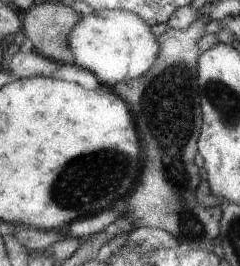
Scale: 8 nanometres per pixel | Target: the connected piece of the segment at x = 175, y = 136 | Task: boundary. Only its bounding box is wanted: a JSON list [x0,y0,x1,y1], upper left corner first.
[112,16,224,250]

